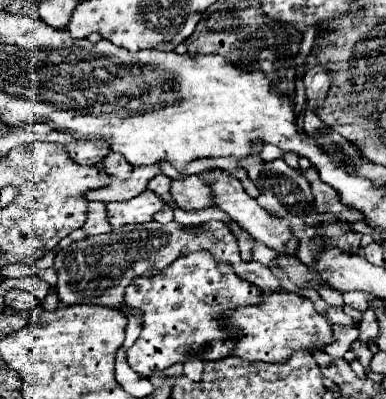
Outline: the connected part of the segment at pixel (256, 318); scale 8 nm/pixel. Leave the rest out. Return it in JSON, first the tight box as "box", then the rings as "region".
{"box":[224,293,332,361],"region":[[[264,293],[262,305],[244,307],[236,311],[228,311],[224,321],[228,329],[240,329],[240,337],[234,345],[234,355],[248,361],[288,361],[294,351],[320,351],[330,345],[332,327],[324,315],[320,315],[312,301],[300,297],[298,293]]]}

